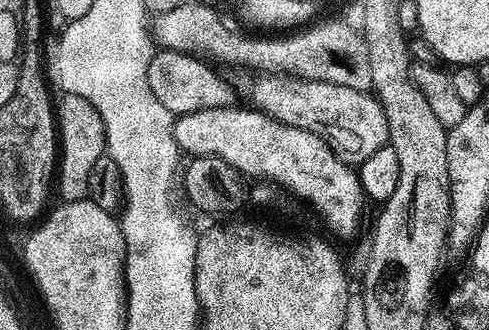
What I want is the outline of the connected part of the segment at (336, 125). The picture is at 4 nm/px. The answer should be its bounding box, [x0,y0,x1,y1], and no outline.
[252,76,388,164]

